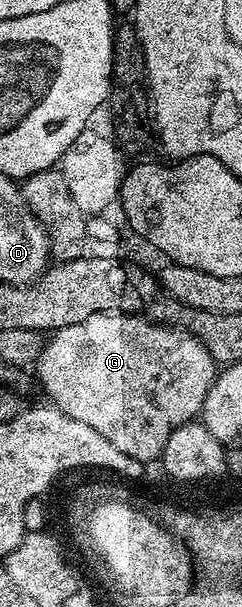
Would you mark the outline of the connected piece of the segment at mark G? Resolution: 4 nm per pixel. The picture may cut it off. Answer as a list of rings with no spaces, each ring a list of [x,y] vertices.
[[[105,312],[57,329],[43,343],[36,371],[37,383],[39,380],[46,387],[54,399],[51,401],[61,407],[65,416],[84,422],[84,426],[92,426],[92,430],[100,430],[100,434],[104,434],[116,450],[149,462],[161,457],[168,438],[176,428],[191,423],[201,413],[204,398],[208,398],[210,387],[214,384],[216,361],[198,337],[183,332],[181,328],[154,324],[125,312]]]

